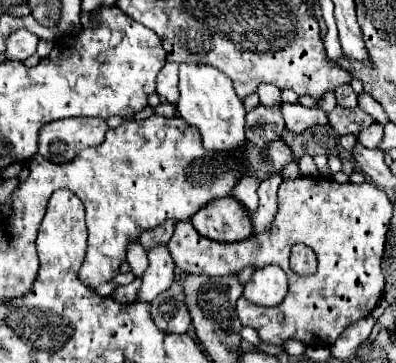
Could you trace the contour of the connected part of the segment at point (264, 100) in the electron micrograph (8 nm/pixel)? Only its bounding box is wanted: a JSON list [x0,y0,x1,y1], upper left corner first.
[258,84,282,108]

